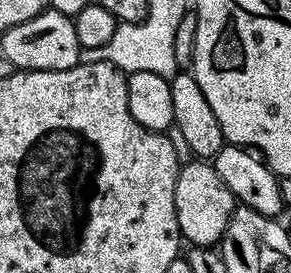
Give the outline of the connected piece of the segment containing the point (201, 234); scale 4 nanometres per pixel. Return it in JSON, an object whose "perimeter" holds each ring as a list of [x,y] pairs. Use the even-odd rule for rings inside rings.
{"perimeter":[[[197,158],[183,163],[176,178],[176,218],[178,228],[182,231],[183,241],[194,246],[214,246],[221,241],[230,216],[234,213],[236,201],[234,195],[224,186],[220,174],[216,174],[213,163],[203,162]]]}

